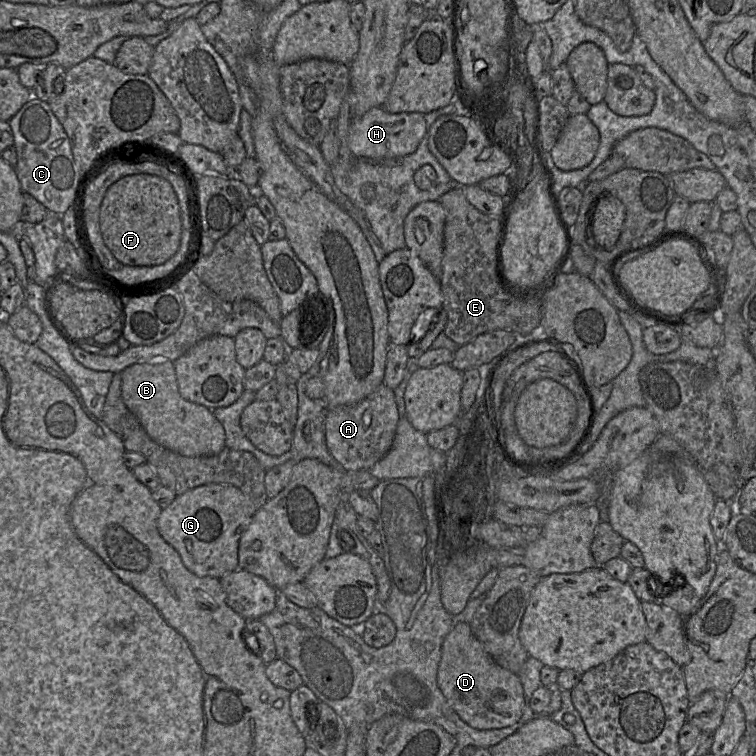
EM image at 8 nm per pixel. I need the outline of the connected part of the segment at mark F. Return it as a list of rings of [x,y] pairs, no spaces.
[[[133,174],[113,183],[106,191],[99,215],[105,245],[125,265],[163,264],[178,250],[182,219],[178,197],[166,179],[151,174]]]

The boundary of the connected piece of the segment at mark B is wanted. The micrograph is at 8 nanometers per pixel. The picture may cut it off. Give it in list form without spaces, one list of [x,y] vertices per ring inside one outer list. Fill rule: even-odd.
[[[152,358],[145,363],[128,366],[122,372],[122,398],[129,411],[135,415],[147,435],[159,445],[188,457],[213,456],[226,447],[223,425],[209,408],[184,399],[178,389],[173,361]]]

